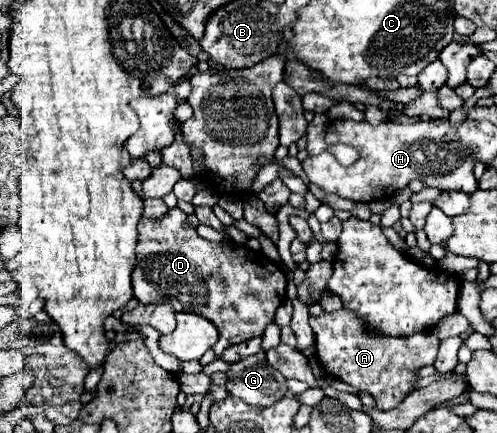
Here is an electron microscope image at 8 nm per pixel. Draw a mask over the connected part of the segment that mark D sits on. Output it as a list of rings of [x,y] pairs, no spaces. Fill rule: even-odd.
[[[174,207],[160,221],[140,219],[132,287],[140,303],[172,303],[176,311],[196,313],[214,323],[220,345],[212,349],[220,355],[230,345],[262,337],[266,325],[274,321],[274,313],[284,301],[286,273],[262,251],[252,251],[234,241],[216,243],[202,239],[196,229],[188,225],[186,215]]]

